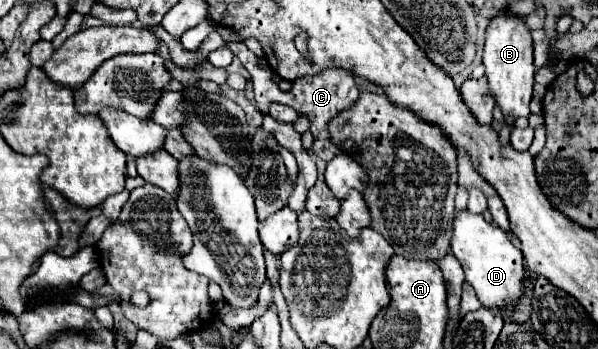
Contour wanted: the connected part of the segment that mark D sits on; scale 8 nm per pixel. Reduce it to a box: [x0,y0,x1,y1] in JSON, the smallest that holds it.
[450,210,524,310]

